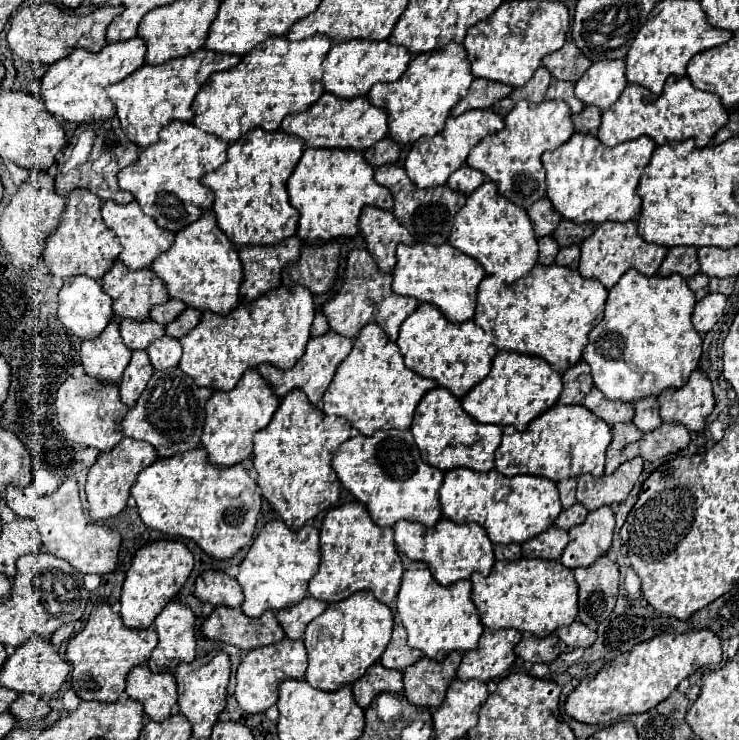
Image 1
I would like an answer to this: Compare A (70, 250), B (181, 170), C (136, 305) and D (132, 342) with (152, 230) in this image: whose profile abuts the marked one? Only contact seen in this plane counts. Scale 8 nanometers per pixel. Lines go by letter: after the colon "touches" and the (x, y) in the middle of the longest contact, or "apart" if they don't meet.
A: touches (112, 230)
B: touches (153, 219)
C: touches (129, 268)
D: apart

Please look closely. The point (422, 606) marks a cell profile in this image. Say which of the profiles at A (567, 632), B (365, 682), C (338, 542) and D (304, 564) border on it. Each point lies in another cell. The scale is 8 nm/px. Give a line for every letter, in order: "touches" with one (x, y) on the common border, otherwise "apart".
A: apart
B: apart
C: touches (399, 586)
D: apart

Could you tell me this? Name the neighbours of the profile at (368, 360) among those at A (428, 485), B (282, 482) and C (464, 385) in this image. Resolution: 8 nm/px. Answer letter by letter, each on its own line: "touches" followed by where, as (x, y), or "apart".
A: touches (384, 429)
B: touches (335, 418)
C: touches (411, 369)

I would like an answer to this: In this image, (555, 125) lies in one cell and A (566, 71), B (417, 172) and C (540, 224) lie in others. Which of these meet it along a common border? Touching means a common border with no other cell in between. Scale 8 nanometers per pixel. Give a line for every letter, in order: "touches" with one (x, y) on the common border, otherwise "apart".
A: apart
B: touches (483, 138)
C: touches (536, 201)

